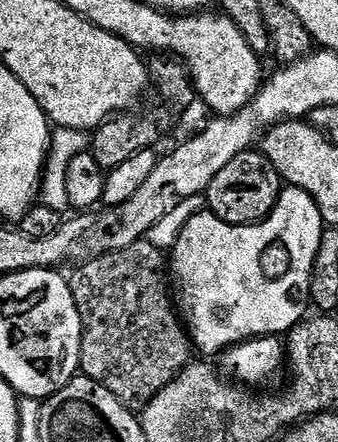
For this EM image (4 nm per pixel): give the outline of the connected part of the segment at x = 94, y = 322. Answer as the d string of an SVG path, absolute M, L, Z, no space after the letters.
M142 237L137 243L118 251L105 251L89 259L74 275L68 276L69 288L81 318L80 374L91 381L99 381L103 389L111 389L124 407L134 413L145 410L146 405L194 358L195 348L188 330L179 318L174 296L171 294L171 275L167 270L166 252L151 245Z

